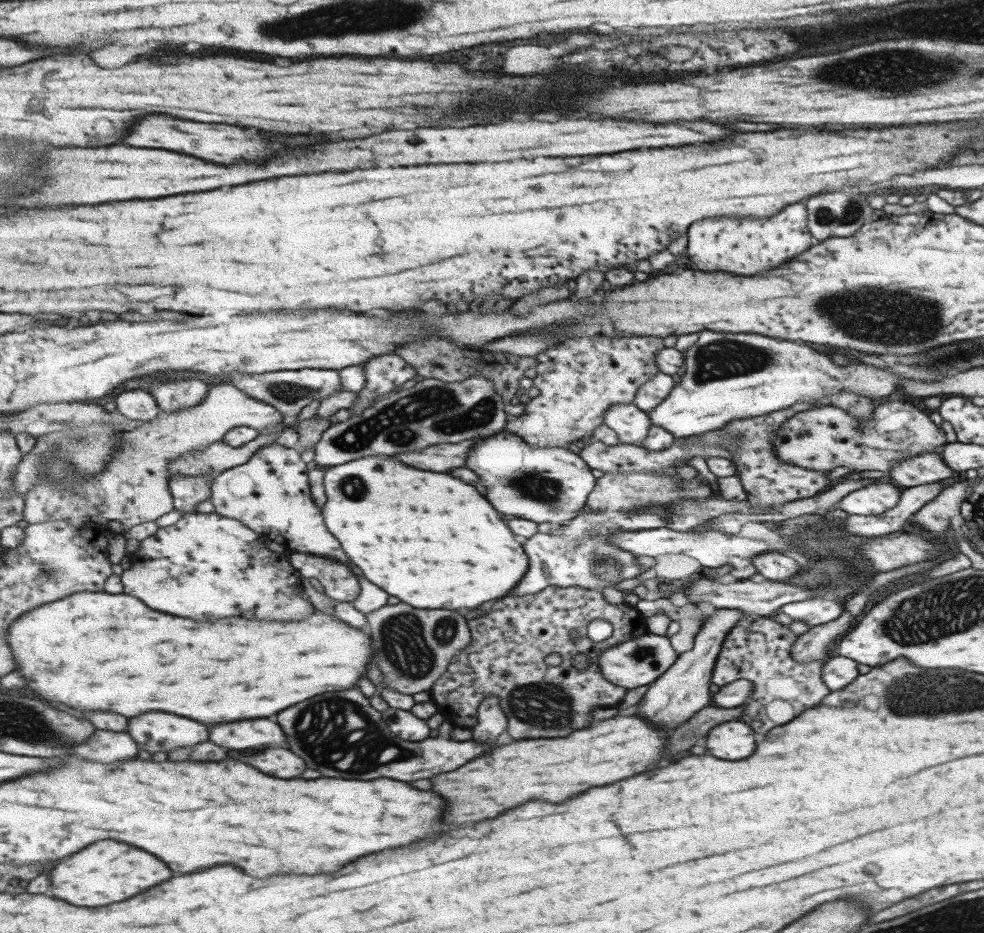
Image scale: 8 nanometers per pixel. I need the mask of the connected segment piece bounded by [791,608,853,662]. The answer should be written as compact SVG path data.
M843 608L840 615L825 624L809 627L804 633L800 633L791 647L791 656L797 662L809 662L810 660L825 660L825 650L831 640L843 636L850 629L853 617Z

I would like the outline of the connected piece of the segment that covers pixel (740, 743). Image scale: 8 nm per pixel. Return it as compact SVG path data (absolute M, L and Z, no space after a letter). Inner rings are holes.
M737 720L717 724L713 730L709 730L705 748L709 750L709 754L721 760L747 758L755 750L753 730Z

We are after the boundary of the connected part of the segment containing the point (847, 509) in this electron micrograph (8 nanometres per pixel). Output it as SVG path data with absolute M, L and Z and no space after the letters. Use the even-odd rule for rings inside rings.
M877 482L846 494L834 508L847 515L876 516L897 504L900 491L893 484Z

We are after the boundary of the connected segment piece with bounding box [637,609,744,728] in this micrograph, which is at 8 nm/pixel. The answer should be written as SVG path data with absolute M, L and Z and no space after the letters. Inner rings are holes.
M715 609L713 614L702 620L699 630L695 633L693 644L687 652L679 654L665 674L657 677L649 685L639 702L637 714L645 720L653 722L657 728L675 728L677 722L685 722L699 708L709 704L709 682L715 659L725 635L734 627L744 614L737 609ZM661 722L661 724L659 724Z

